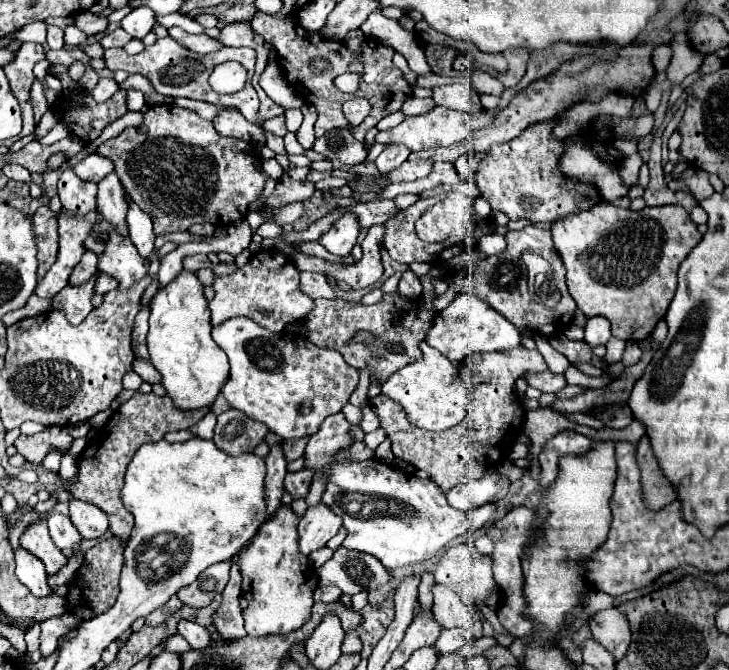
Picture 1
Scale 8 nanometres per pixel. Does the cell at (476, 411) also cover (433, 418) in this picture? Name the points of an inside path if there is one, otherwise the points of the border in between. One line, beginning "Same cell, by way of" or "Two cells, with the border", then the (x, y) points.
Two cells, with the border (407, 413), (408, 419), (415, 426), (423, 430), (443, 431), (452, 428), (455, 424), (463, 421), (466, 414), (468, 390), (465, 386)

